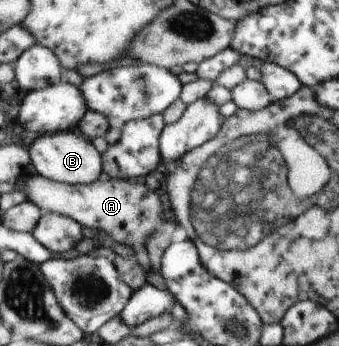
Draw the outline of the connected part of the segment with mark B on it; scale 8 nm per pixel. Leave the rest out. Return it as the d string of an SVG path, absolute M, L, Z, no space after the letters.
M77 129L42 135L28 143L32 165L36 174L45 178L69 183L70 185L86 185L98 181L104 171L103 156L92 142L81 135Z

